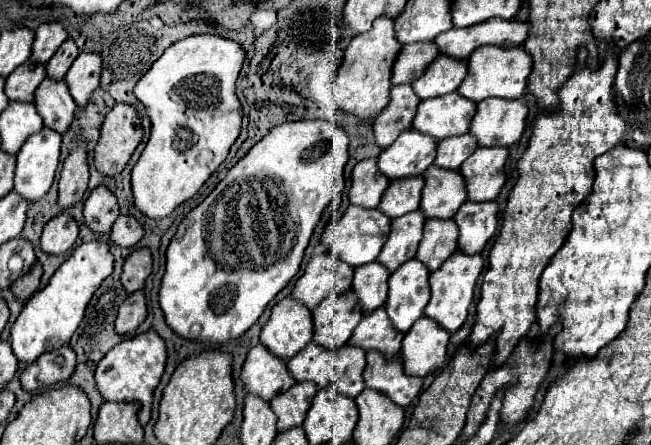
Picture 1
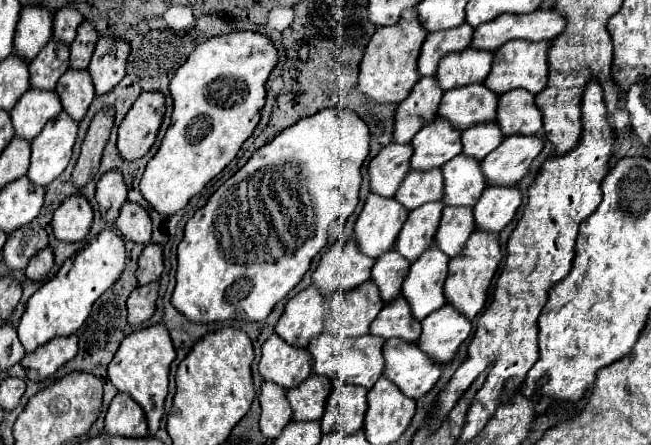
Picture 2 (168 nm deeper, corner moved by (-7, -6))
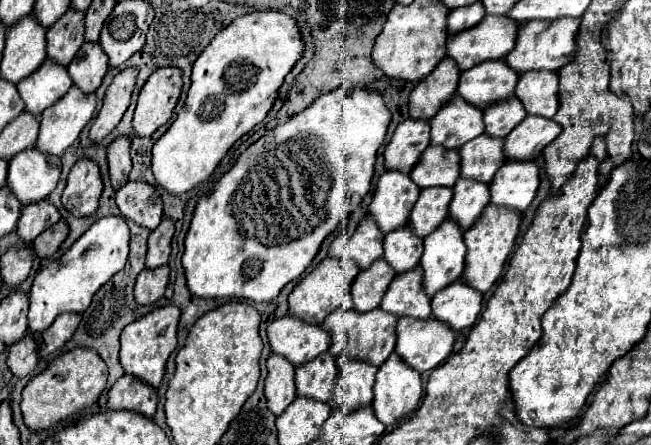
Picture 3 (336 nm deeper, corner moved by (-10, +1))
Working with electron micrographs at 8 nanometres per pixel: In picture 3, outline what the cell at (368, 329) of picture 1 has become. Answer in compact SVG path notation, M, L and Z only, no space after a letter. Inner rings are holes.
M416 266L416 270L408 270L408 274L398 274L390 282L380 308L400 318L428 318L432 316L430 300L432 298L428 298L428 294L420 290L420 266Z

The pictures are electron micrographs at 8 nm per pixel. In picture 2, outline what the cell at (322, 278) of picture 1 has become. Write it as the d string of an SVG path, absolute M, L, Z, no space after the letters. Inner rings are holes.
M353 239L337 241L323 253L315 273L313 273L313 287L321 291L325 297L333 295L339 289L355 289L357 285L371 279L371 267L375 259L365 257Z

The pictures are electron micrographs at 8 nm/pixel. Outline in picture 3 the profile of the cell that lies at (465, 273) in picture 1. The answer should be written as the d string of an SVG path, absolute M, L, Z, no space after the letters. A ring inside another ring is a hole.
M488 204L482 216L476 220L476 224L464 232L464 242L468 252L466 252L466 268L462 278L468 286L480 292L488 292L494 286L514 248L516 236L520 232L520 222L522 222L522 214L512 214L512 210L500 210L500 206Z

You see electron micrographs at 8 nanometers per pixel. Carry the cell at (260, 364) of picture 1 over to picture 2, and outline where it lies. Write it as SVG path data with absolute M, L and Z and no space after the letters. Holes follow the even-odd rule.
M275 333L263 343L259 375L263 381L273 381L285 391L295 389L311 375L311 359L307 349L295 349Z

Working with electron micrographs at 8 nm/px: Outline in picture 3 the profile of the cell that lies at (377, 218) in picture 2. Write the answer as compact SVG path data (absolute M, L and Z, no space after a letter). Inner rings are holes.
M386 170L376 186L370 214L384 234L408 224L408 214L416 204L420 188L398 170Z

